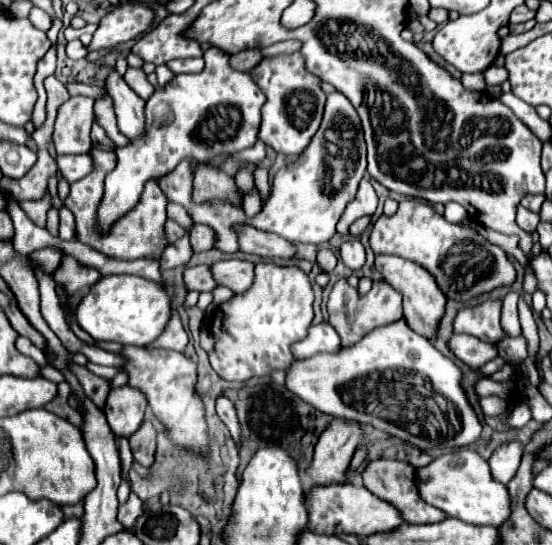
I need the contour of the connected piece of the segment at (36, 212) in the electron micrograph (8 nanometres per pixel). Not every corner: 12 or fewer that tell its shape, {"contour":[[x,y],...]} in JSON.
{"contour":[[51,197],[39,201],[21,201],[35,225],[45,227],[45,215],[51,207]]}

